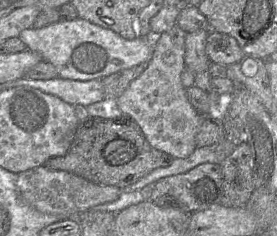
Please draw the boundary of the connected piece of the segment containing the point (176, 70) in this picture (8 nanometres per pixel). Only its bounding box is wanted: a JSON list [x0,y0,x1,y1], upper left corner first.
[116,25,205,158]

